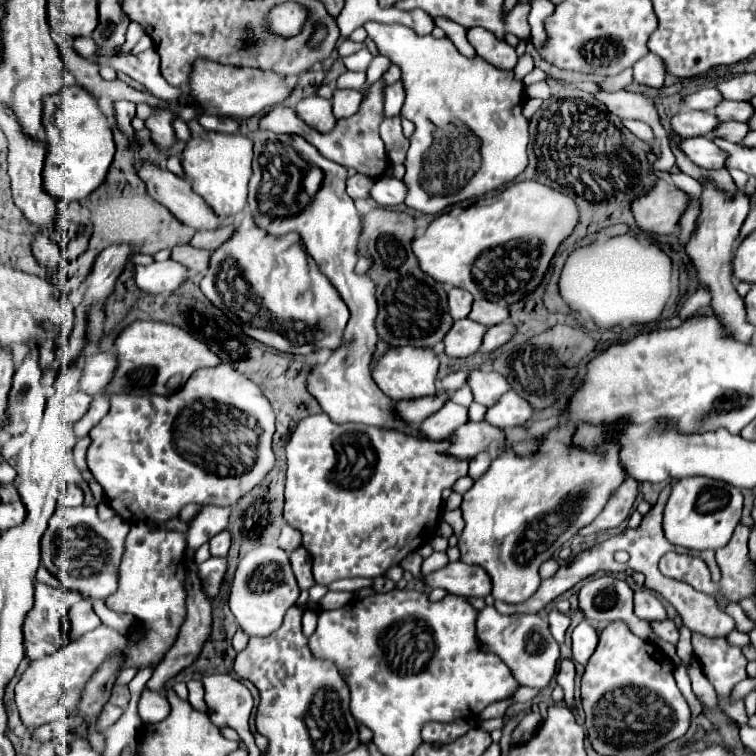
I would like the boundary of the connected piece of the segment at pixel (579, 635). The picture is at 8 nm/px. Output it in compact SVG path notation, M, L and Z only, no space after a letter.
M581 622L573 630L573 660L579 664L587 664L591 654L595 652L599 636L589 622Z

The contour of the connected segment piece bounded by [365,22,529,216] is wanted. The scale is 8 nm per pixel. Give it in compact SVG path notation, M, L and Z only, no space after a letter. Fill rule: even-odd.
M367 22L365 30L369 32L369 38L377 44L379 52L385 54L391 64L401 68L401 82L407 92L401 116L409 118L415 124L415 134L411 136L411 148L405 160L407 174L403 178L409 186L409 194L405 198L405 204L409 208L437 216L447 206L483 196L505 186L525 170L529 162L527 118L521 114L525 96L523 82L517 82L511 70L499 70L479 56L465 58L449 38L439 40L433 36L417 36L403 24ZM452 120L463 122L479 138L481 166L467 180L467 184L459 188L459 192L429 194L419 182L423 160L427 150L433 146L433 128L444 128L446 123Z

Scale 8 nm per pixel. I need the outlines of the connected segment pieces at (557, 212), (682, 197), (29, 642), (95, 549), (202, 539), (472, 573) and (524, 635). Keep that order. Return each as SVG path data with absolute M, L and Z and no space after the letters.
M525 180L509 184L503 192L497 192L493 196L479 198L469 208L455 205L451 210L443 212L429 224L423 236L417 236L413 240L413 252L419 258L421 270L437 278L437 282L469 290L475 298L501 298L507 304L513 304L523 300L541 284L559 244L573 234L577 222L579 208L573 198L555 188L543 186L533 180Z
M659 180L649 194L643 194L633 202L633 216L637 226L645 232L675 234L679 230L681 214L687 210L689 202L691 198L683 190Z
M35 582L35 606L25 620L25 650L31 660L43 658L69 642L63 628L69 606L71 600L63 590Z
M59 506L41 538L41 562L59 578L65 592L75 590L85 600L107 598L117 590L117 562L121 562L127 532L129 524L121 516L103 522L97 516L95 506Z
M201 506L201 510L189 520L189 530L185 532L185 554L193 560L199 546L209 542L215 534L227 528L231 508L223 506Z
M449 562L445 568L435 570L427 576L419 576L429 588L443 588L457 596L489 596L491 582L485 570L479 566L465 566L463 562Z
M485 606L477 614L477 640L481 650L497 654L523 686L545 688L555 674L559 660L559 644L549 632L549 624L541 614L499 614L495 606Z

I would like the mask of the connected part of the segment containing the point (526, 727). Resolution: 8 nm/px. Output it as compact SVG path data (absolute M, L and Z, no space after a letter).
M529 712L529 714L523 718L523 722L517 726L517 730L513 732L513 742L517 744L523 732L533 732L533 730L537 730L539 724L541 724L541 720L543 720L543 718L541 718L541 712Z

